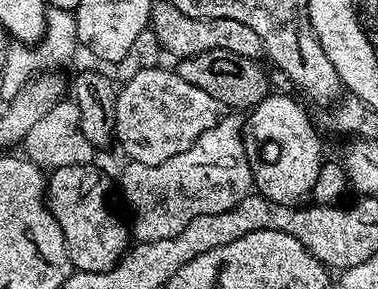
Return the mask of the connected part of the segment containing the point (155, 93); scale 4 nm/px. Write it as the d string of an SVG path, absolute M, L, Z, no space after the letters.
M165 68L141 70L118 89L115 98L114 139L117 144L119 140L126 159L136 164L157 166L169 162L169 158L189 150L205 130L217 126L221 119L221 105L212 96L189 86L178 71L166 72Z

